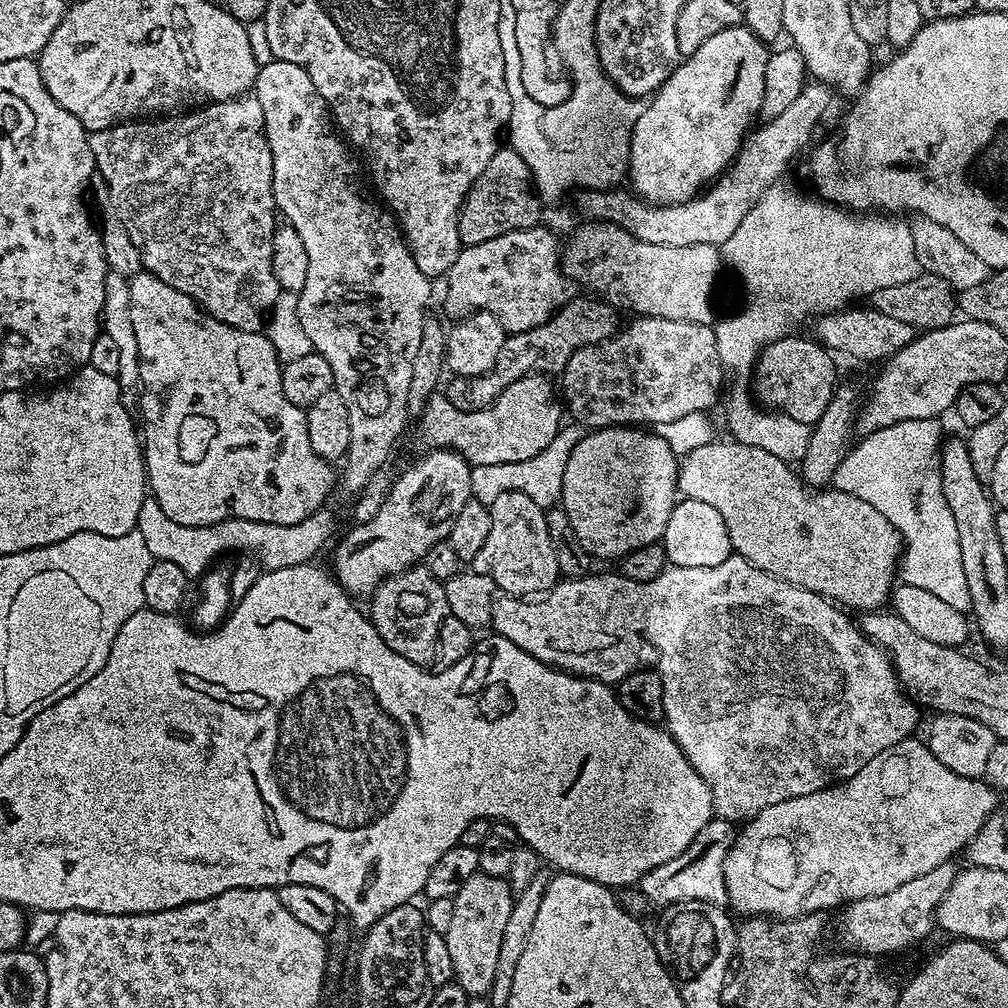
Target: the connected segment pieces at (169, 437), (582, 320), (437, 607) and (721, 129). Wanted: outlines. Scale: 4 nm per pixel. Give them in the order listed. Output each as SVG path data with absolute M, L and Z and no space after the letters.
M141 270L137 276L128 281L130 290L130 322L134 322L134 338L138 338L138 358L140 359L140 402L138 412L144 415L144 432L142 428L142 447L144 450L144 470L146 484L150 489L151 499L162 506L162 514L170 518L170 522L178 522L182 526L210 526L223 520L253 520L254 522L270 522L290 526L302 522L312 516L319 508L329 502L328 495L332 487L337 487L338 472L329 461L314 454L314 446L310 446L310 434L306 434L305 409L294 406L290 398L282 390L282 378L278 371L278 359L275 348L263 331L247 332L234 326L226 326L218 318L201 309L195 300L190 299L182 290L174 290L174 286L166 286L152 272Z
M573 299L556 311L549 320L542 322L542 326L534 326L525 332L511 333L504 341L502 354L498 354L498 362L486 374L482 374L481 376L458 376L449 379L448 389L446 389L448 401L455 408L463 412L473 412L474 410L488 408L504 393L508 386L518 382L523 376L535 372L540 374L553 374L552 372L556 372L555 374L563 373L566 362L570 362L572 355L580 348L584 348L588 344L596 344L600 340L608 340L616 335L618 331L618 323L616 324L616 316L618 316L617 309L613 308L611 304L605 302L603 299L588 299L592 300Z
M422 566L408 568L383 580L372 593L370 603L370 619L382 642L386 642L394 654L402 654L402 658L414 662L414 666L425 672L446 670L473 651L473 629L467 628L458 614L450 610L443 583Z
M741 26L721 30L719 34L714 34L714 38L702 42L694 54L681 59L670 78L666 78L661 88L647 101L632 131L627 175L630 180L632 176L630 188L635 195L647 204L685 204L727 169L740 151L744 137L753 127L752 119L756 115L759 117L764 107L766 62L769 55L769 45Z

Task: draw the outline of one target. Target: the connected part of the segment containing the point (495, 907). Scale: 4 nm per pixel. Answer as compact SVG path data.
M478 871L469 878L454 897L454 918L450 922L450 930L446 930L446 947L450 949L450 959L454 961L454 980L469 998L487 997L494 985L494 973L497 972L498 950L501 949L502 934L509 921L513 905L514 891L507 879L502 876L487 876Z

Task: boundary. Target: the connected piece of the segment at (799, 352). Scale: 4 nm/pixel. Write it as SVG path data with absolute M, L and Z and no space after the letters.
M800 334L783 336L778 342L760 350L754 369L755 395L764 399L762 404L765 409L786 414L794 418L794 422L809 426L816 424L826 406L830 406L830 398L838 387L836 364L832 359L833 353L815 339L803 340Z

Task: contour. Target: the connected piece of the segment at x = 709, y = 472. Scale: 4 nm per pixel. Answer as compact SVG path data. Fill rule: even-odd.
M717 438L712 444L698 446L698 450L690 450L690 454L683 456L678 464L676 487L681 497L698 502L707 502L709 506L714 506L714 510L718 510L722 522L726 522L726 531L730 533L733 553L741 556L746 562L758 566L758 570L766 570L766 574L770 574L774 578L782 578L799 588L818 592L825 600L831 600L845 609L853 610L852 608L857 608L857 613L860 614L883 609L889 603L894 581L898 576L898 561L902 555L900 532L884 517L884 513L876 509L873 501L863 500L855 491L816 490L811 492L804 481L800 479L797 469L789 461L774 458L774 454L769 454L766 450L758 450L756 446L738 444L728 438L725 438L725 440L724 438Z

